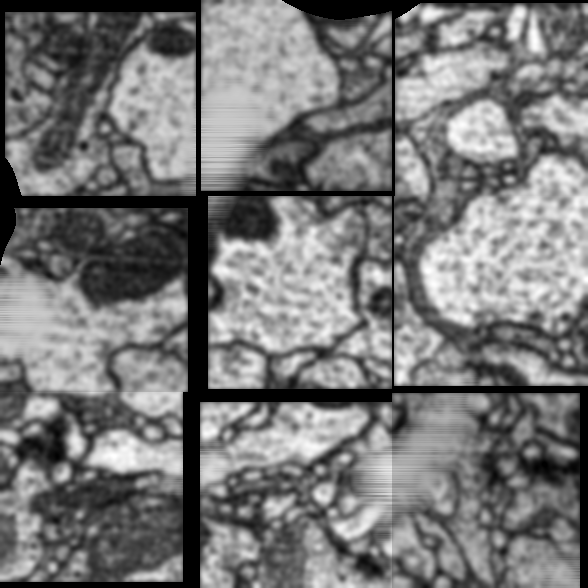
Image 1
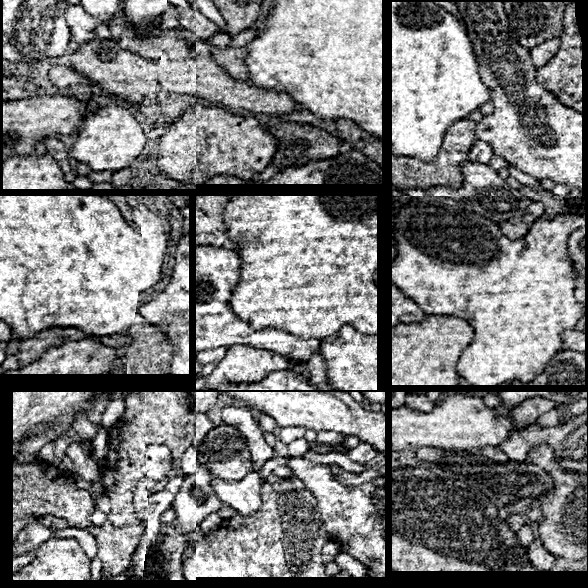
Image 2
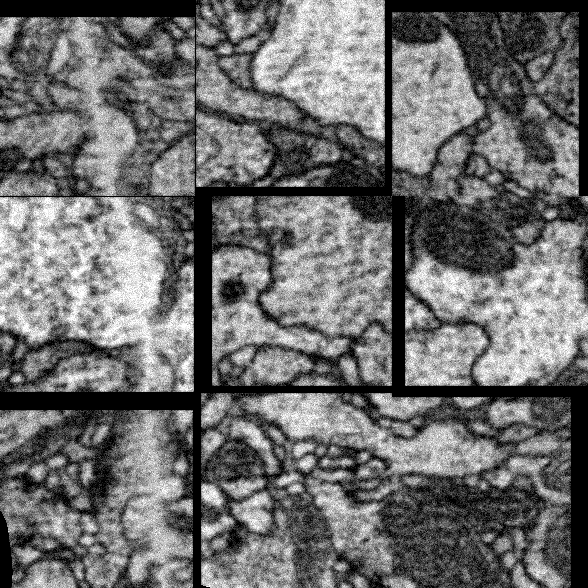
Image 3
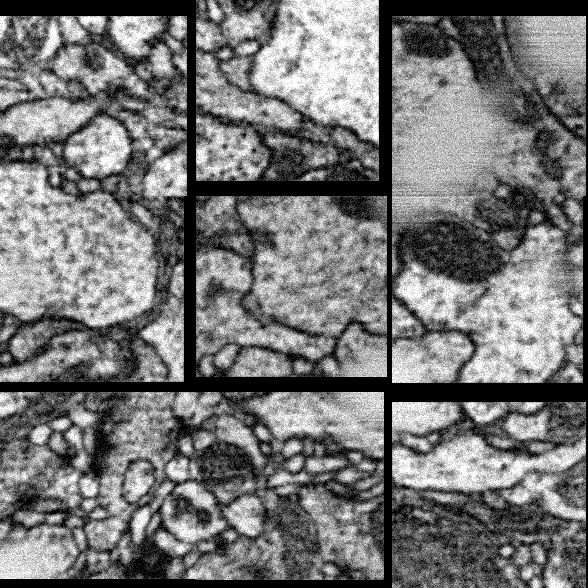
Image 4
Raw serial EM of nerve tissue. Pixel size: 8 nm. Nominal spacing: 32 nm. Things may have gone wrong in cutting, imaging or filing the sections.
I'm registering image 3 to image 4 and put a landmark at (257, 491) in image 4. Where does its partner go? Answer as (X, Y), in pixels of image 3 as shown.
(269, 489)

